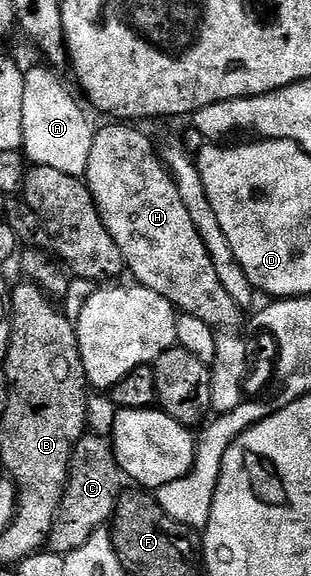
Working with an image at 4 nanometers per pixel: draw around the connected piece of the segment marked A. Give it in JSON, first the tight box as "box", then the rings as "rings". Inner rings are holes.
{"box":[21,66,94,177],"rings":[[[41,66],[24,71],[21,150],[32,165],[51,165],[71,177],[84,177],[93,146],[94,127],[91,128],[80,106],[58,81],[60,75],[50,67]]]}

